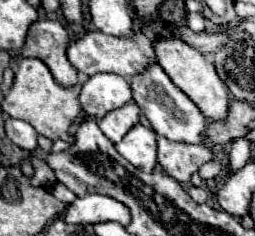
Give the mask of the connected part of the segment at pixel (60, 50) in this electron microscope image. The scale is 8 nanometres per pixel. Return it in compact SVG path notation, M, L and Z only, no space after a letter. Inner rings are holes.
M36 21L28 29L28 37L26 37L26 43L22 47L22 57L42 59L48 65L48 69L52 71L54 79L62 87L70 87L70 85L76 85L78 83L78 71L68 61L68 53L66 53L68 45L70 45L70 35L68 35L66 27L60 21Z

